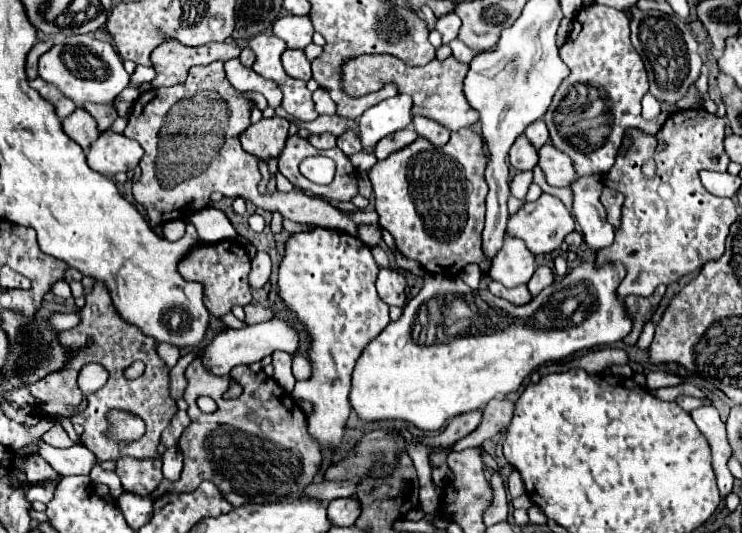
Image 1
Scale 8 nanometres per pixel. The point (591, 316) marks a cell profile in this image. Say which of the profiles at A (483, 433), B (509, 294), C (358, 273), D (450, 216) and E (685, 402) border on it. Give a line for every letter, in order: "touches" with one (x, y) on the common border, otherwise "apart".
A: touches (492, 400)
B: touches (507, 299)
C: touches (356, 362)
D: touches (435, 273)
E: apart

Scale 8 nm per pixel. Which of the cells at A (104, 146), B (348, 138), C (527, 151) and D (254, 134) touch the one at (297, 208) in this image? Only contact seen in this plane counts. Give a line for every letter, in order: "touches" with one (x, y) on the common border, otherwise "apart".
A: touches (138, 143)
B: apart
C: apart
D: touches (243, 147)

